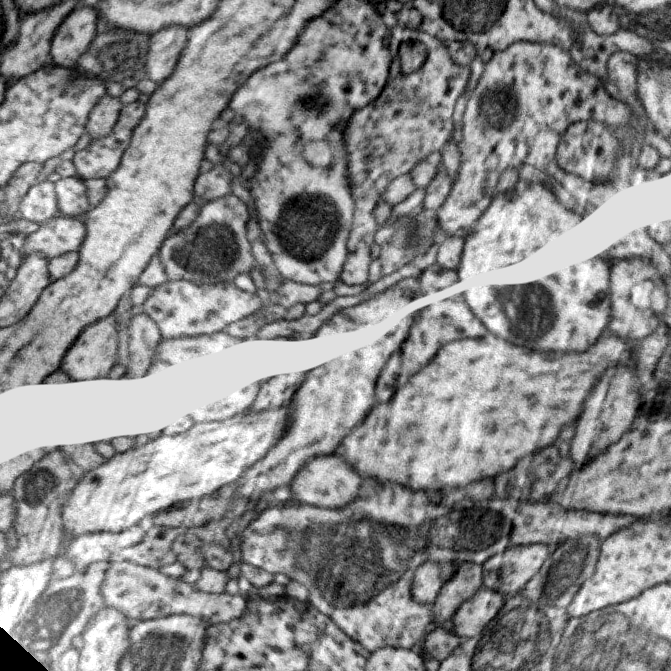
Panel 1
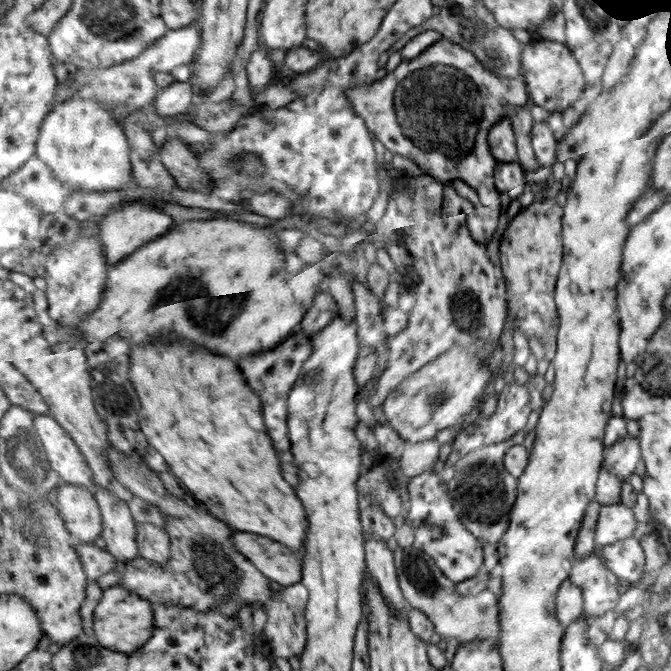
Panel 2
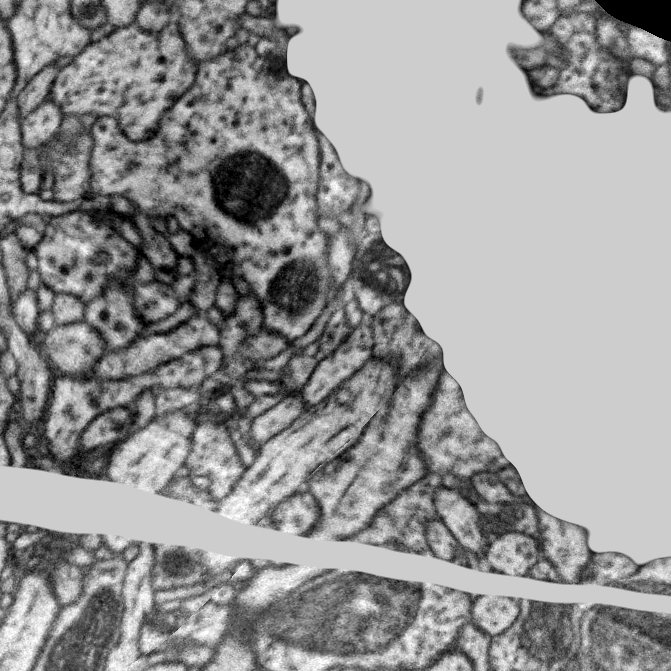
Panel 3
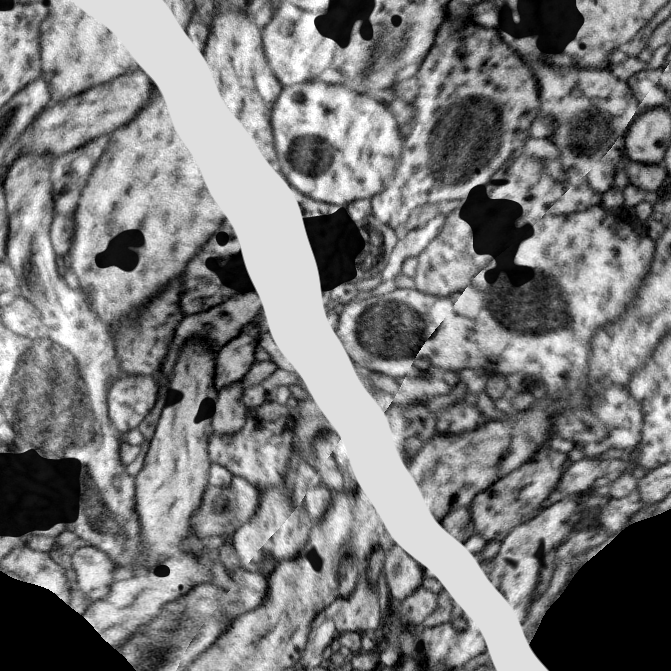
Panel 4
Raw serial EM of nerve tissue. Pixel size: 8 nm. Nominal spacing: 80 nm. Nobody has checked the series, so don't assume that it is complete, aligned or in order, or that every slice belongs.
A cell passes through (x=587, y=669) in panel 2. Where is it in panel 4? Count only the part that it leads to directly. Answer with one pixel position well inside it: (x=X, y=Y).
(x=365, y=611)

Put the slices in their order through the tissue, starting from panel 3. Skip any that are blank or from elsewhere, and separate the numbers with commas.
3, 4, 1, 2

